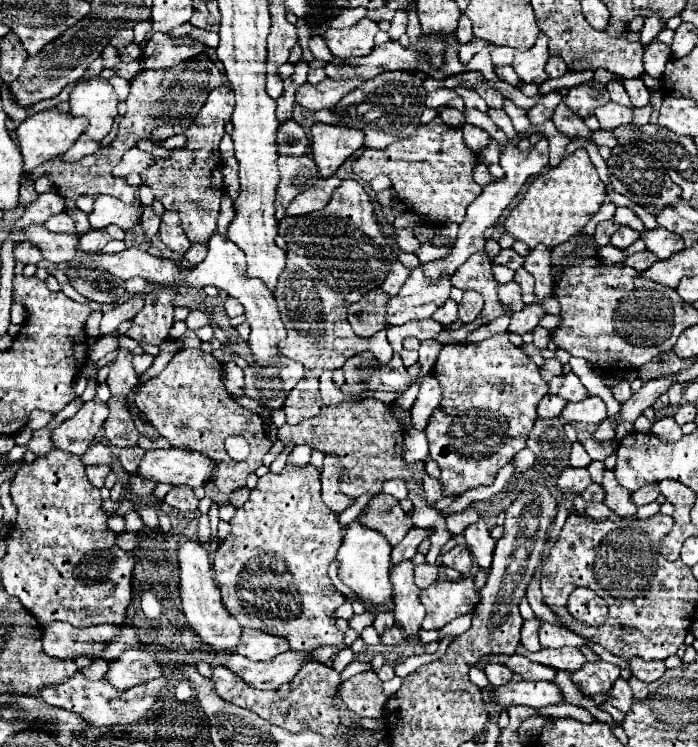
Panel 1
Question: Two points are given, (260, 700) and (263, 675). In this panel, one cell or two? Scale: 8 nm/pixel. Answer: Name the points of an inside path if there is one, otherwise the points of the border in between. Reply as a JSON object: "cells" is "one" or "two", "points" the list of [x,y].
{"cells":"two","points":[[225,667],[239,675],[241,679],[244,679],[248,686],[253,686],[255,689],[260,690],[277,690]]}

